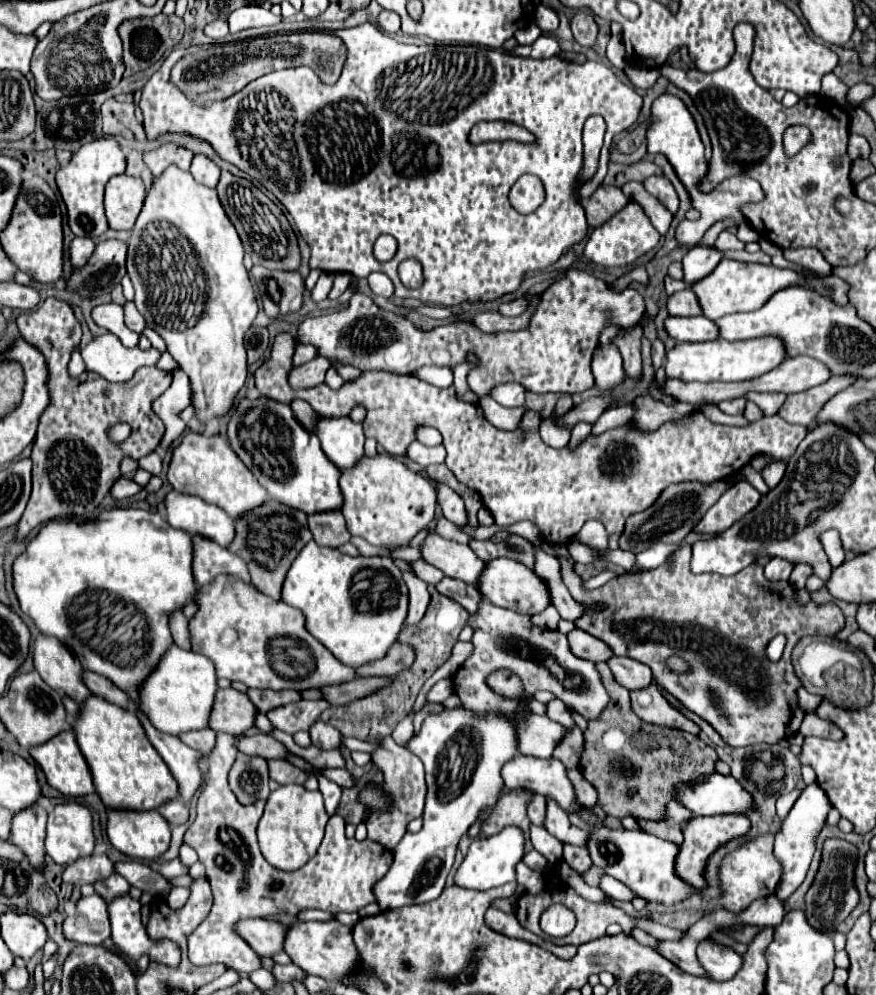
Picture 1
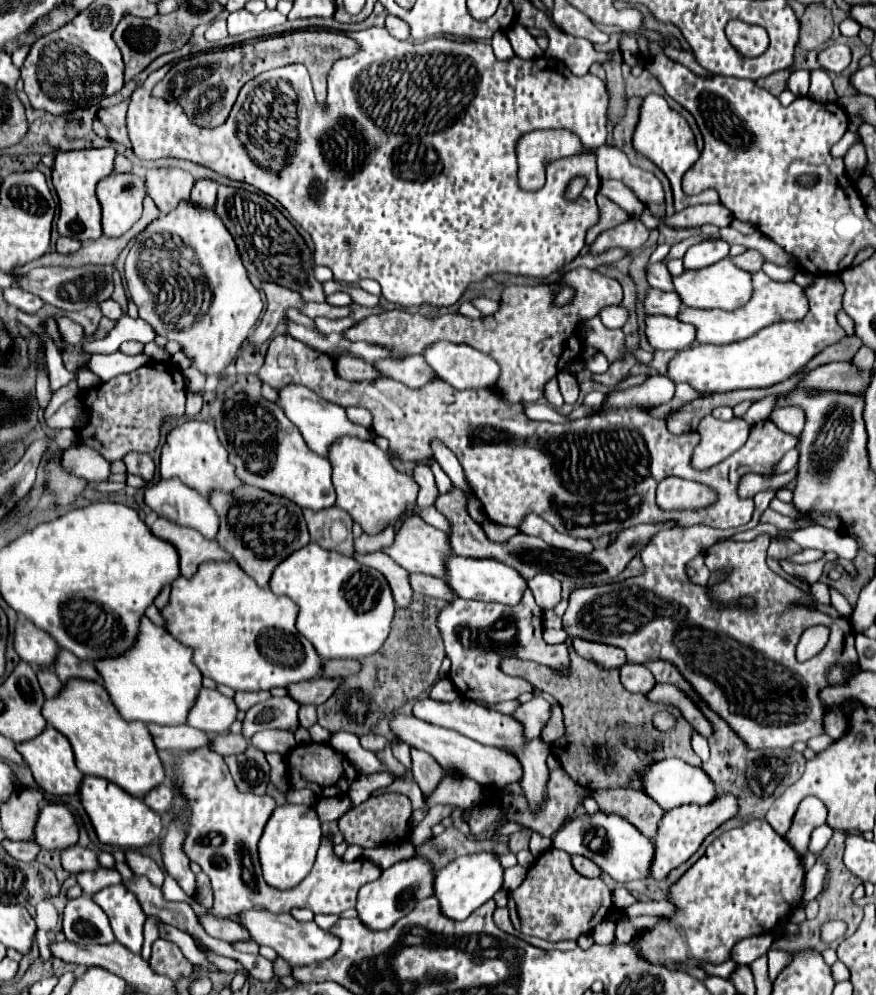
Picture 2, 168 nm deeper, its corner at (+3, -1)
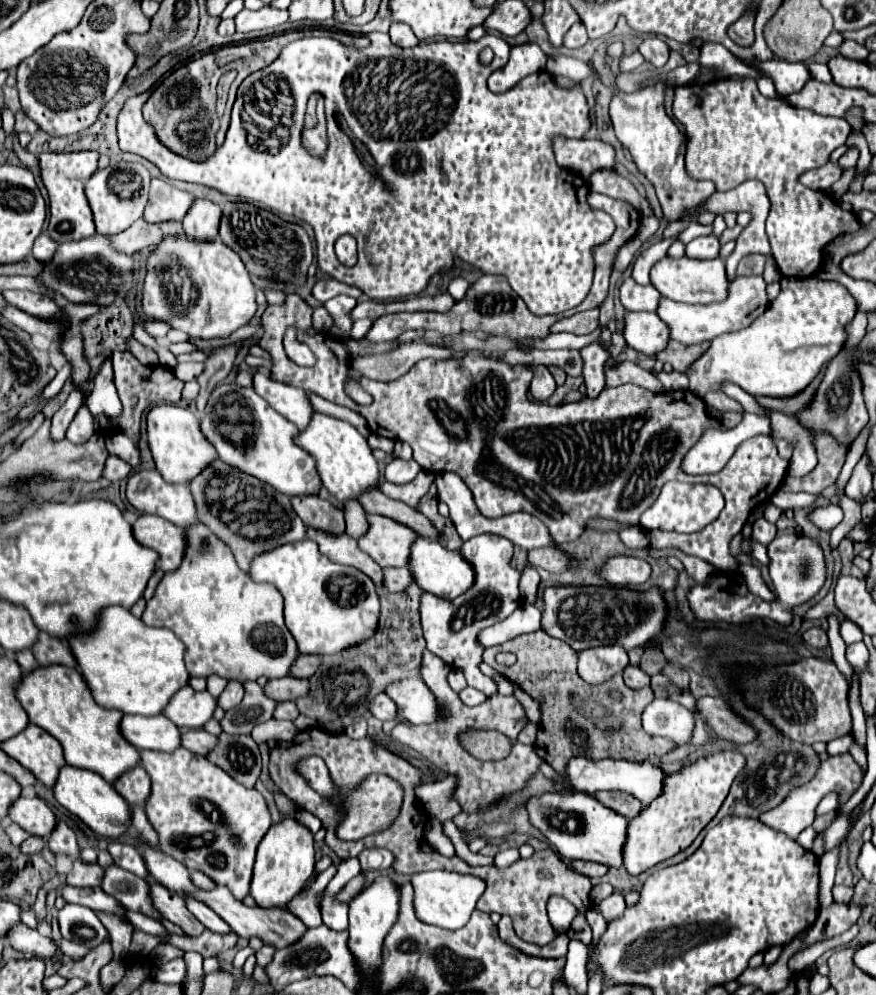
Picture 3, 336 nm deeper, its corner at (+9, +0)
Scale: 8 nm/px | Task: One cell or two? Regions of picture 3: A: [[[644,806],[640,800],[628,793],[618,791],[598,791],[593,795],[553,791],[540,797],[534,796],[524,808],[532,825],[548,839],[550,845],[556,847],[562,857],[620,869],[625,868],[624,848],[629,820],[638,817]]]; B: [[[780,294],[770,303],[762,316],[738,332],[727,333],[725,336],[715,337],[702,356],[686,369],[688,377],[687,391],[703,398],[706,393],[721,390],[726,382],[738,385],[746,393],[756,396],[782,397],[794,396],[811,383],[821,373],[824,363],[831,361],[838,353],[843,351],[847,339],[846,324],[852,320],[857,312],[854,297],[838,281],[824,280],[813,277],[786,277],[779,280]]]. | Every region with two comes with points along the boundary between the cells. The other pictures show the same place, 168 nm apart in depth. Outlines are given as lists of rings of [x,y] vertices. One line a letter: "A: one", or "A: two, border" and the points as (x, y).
A: two, border (592, 796), (612, 810), (625, 816), (628, 820)
B: one

